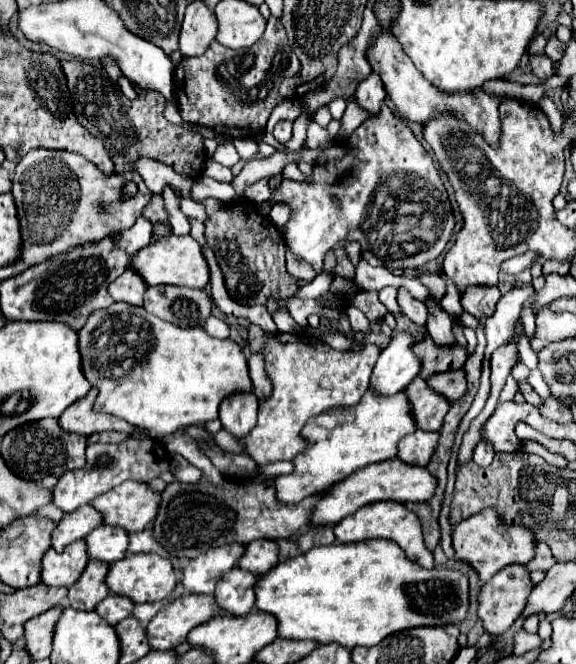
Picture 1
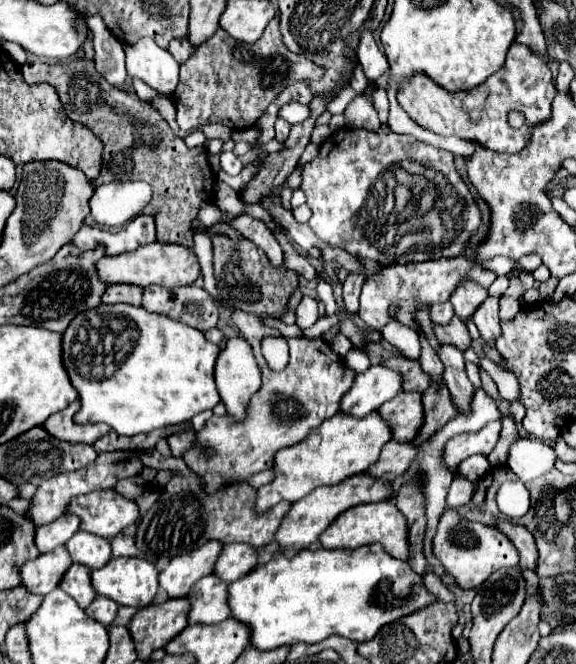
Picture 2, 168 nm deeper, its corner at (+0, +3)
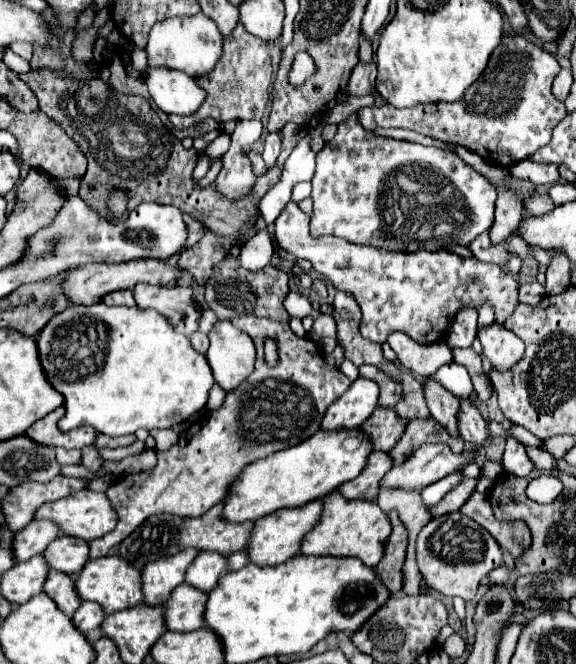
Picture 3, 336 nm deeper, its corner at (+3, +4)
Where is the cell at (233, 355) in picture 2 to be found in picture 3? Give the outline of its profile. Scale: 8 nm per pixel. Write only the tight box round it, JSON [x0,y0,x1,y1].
[205,320,255,392]

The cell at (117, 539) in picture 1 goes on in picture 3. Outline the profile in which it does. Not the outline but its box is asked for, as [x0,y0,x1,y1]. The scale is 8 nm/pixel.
[43,536,89,576]

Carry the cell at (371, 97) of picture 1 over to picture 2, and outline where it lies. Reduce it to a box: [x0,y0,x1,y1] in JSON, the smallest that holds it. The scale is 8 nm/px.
[356,31,388,83]

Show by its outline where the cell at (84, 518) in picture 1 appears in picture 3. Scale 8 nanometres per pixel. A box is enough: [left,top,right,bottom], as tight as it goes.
[15,520,59,562]

